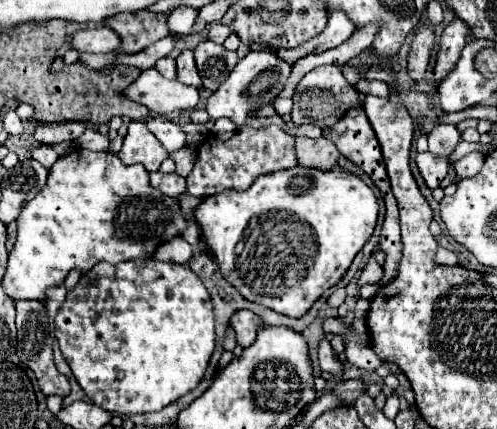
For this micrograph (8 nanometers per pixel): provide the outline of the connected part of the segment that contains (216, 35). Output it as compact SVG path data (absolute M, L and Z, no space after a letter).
M217 22L217 24L211 24L211 26L209 26L209 40L211 40L211 42L217 42L217 44L223 44L225 38L231 36L233 32L235 32L233 28Z

